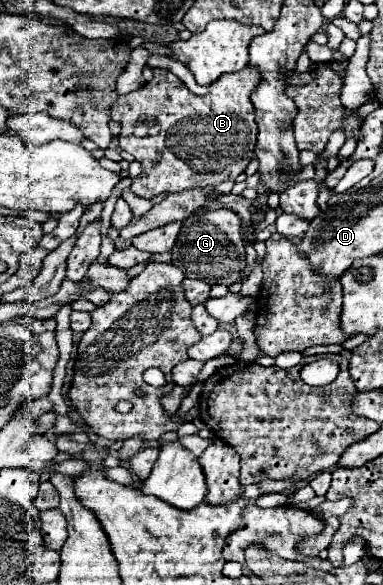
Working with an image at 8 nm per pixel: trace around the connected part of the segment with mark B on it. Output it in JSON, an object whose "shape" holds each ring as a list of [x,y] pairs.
{"shape":[[[246,65],[238,73],[222,75],[220,79],[208,85],[208,95],[198,97],[192,91],[188,91],[186,85],[172,71],[154,69],[154,79],[150,83],[144,83],[140,89],[118,97],[116,103],[110,107],[110,117],[122,127],[124,141],[120,141],[120,147],[134,155],[134,159],[140,161],[144,169],[142,175],[132,181],[130,189],[140,197],[150,199],[164,191],[178,193],[194,187],[216,187],[226,179],[234,181],[254,159],[258,129],[254,123],[254,107],[250,95],[260,81],[260,69]]]}

